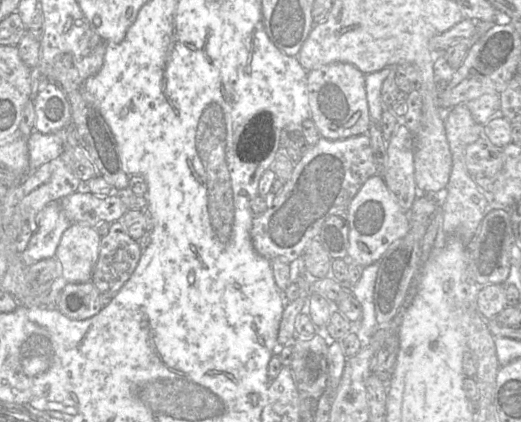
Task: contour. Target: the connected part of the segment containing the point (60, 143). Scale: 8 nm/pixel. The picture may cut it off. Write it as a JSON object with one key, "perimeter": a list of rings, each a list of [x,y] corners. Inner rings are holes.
{"perimeter":[[[34,130],[27,137],[30,172],[60,156],[64,150],[64,130],[42,134]]]}

